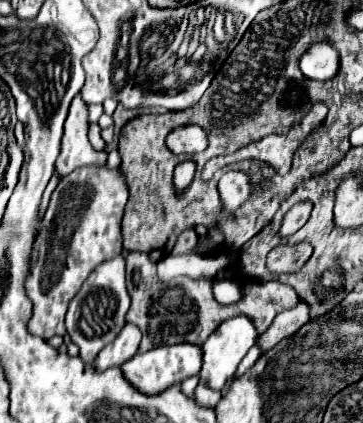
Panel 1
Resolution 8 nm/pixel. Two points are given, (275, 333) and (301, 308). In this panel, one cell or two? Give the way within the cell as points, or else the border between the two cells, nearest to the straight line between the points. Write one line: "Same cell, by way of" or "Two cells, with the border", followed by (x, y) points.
Same cell, by way of (284, 322)

